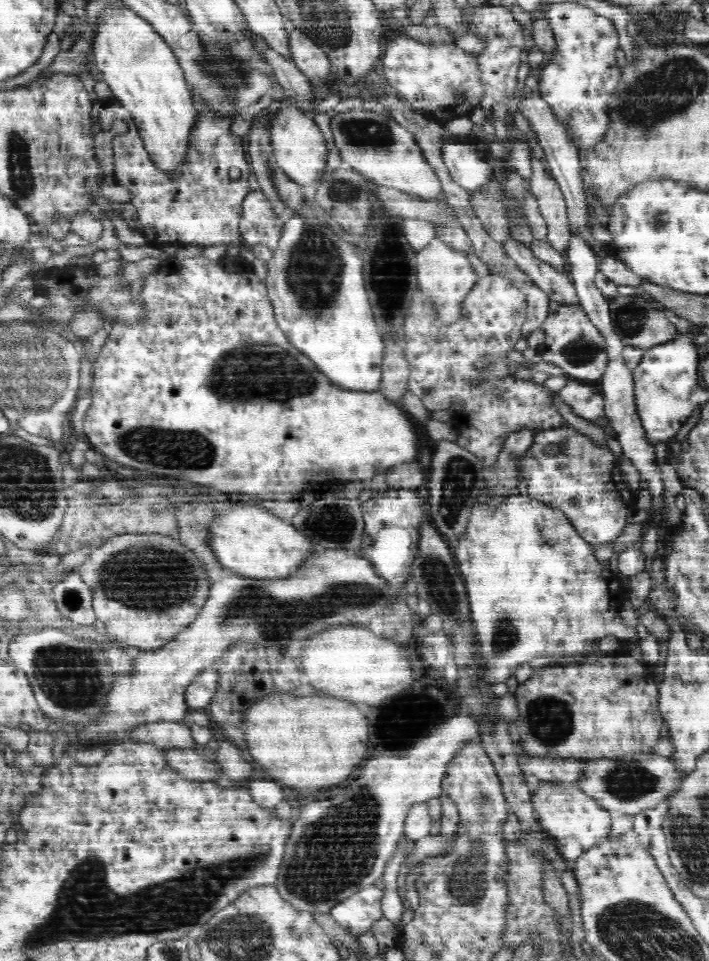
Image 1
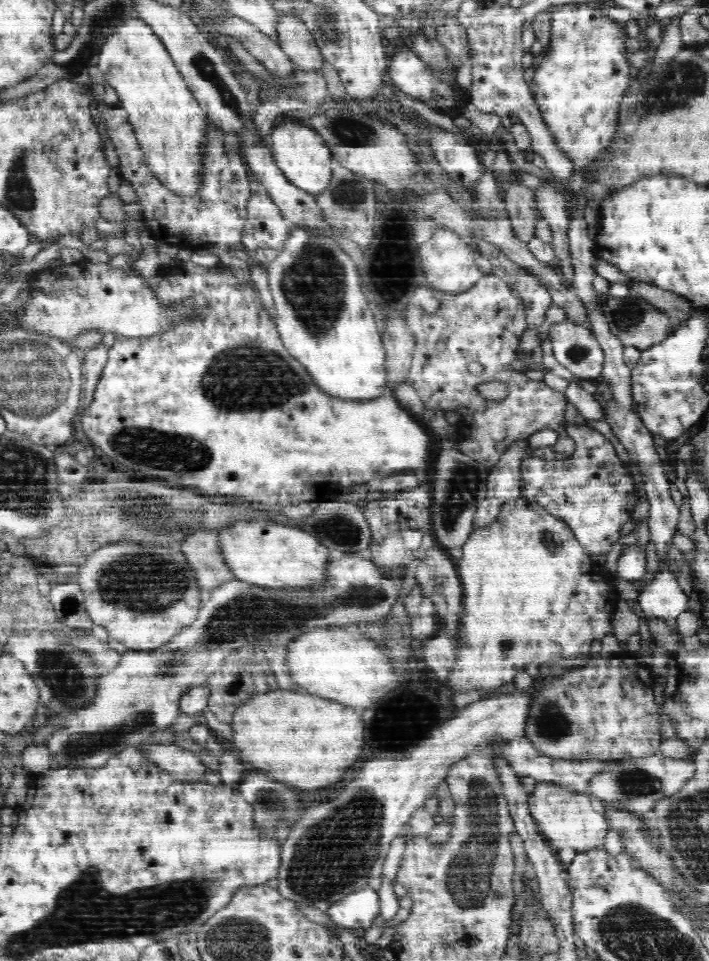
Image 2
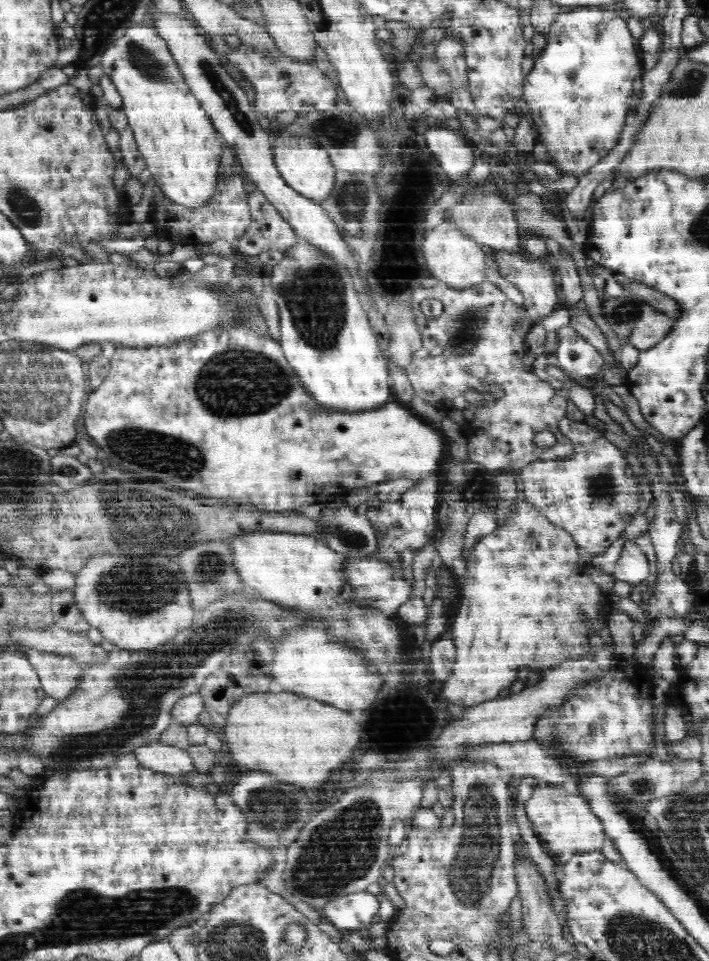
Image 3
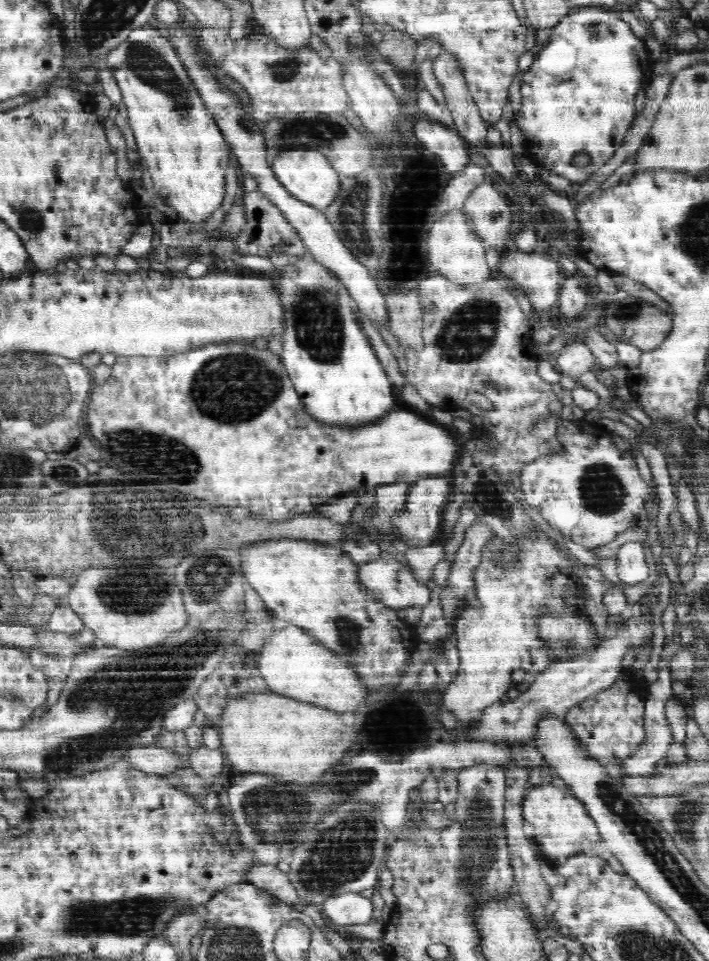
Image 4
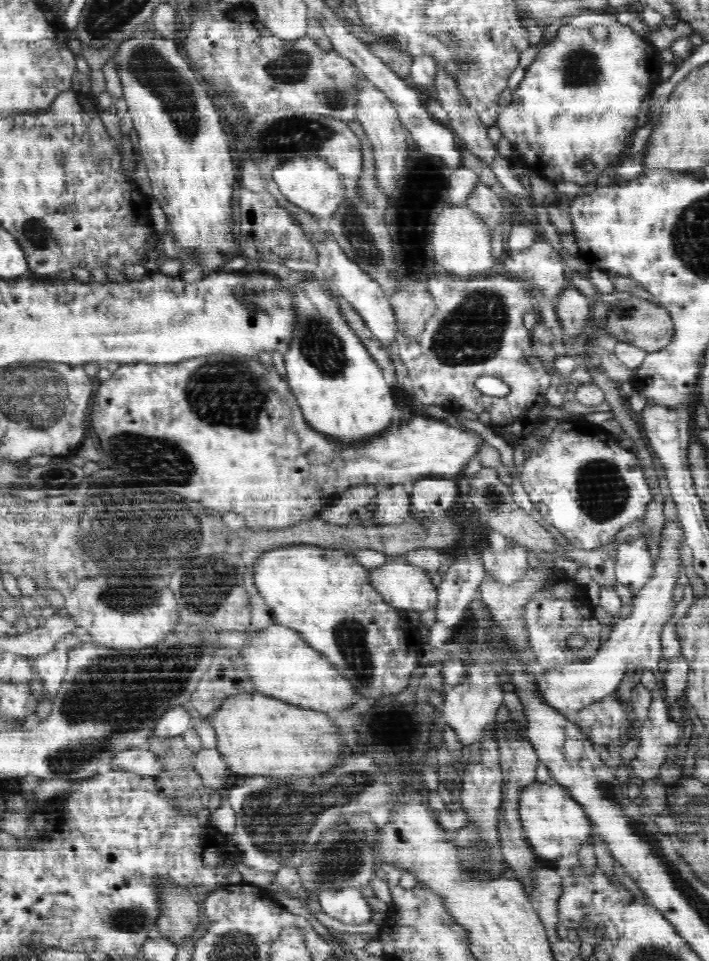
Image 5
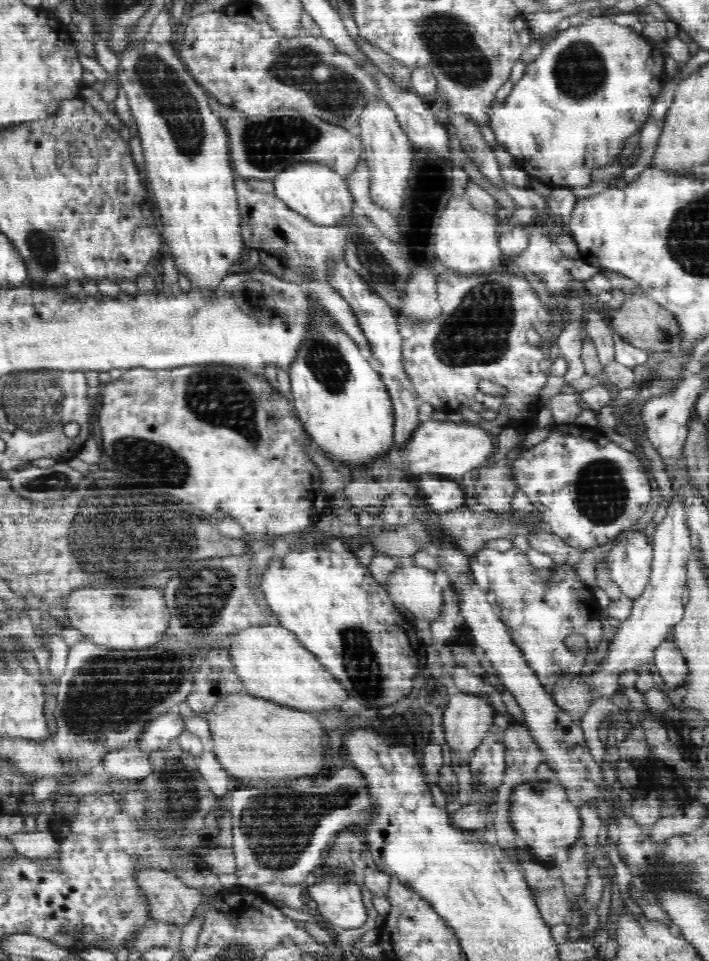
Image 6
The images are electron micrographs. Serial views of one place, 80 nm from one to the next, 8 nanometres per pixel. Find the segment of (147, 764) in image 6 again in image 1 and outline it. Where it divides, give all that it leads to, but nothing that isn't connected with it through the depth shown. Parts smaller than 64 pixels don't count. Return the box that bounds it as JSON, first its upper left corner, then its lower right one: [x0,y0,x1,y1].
[163,749,222,781]

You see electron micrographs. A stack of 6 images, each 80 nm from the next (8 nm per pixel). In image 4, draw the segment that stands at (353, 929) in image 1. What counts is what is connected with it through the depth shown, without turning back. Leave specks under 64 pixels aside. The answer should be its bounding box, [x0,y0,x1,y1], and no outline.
[320,893,372,931]

